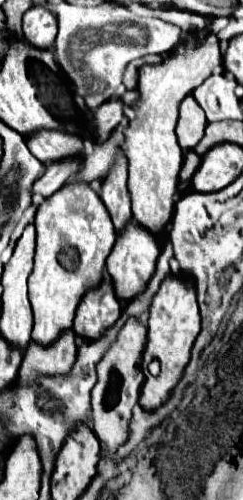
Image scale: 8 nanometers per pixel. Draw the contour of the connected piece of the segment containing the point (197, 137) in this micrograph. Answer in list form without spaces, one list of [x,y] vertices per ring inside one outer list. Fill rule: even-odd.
[[[186,96],[180,102],[180,118],[176,124],[176,136],[178,136],[178,144],[182,150],[192,150],[204,136],[204,128],[206,128],[206,116],[204,110],[196,104],[196,100],[192,100],[192,96]]]

